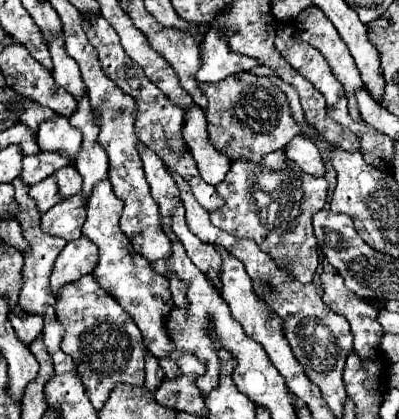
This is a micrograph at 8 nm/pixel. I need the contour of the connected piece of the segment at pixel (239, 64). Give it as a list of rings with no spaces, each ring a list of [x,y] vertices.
[[[209,29],[203,37],[201,67],[195,73],[195,79],[199,83],[217,83],[231,73],[247,71],[247,69],[259,65],[259,61],[255,61],[251,57],[243,57],[243,55],[233,53],[227,47],[227,41],[221,39],[217,33],[219,33],[217,29]]]

